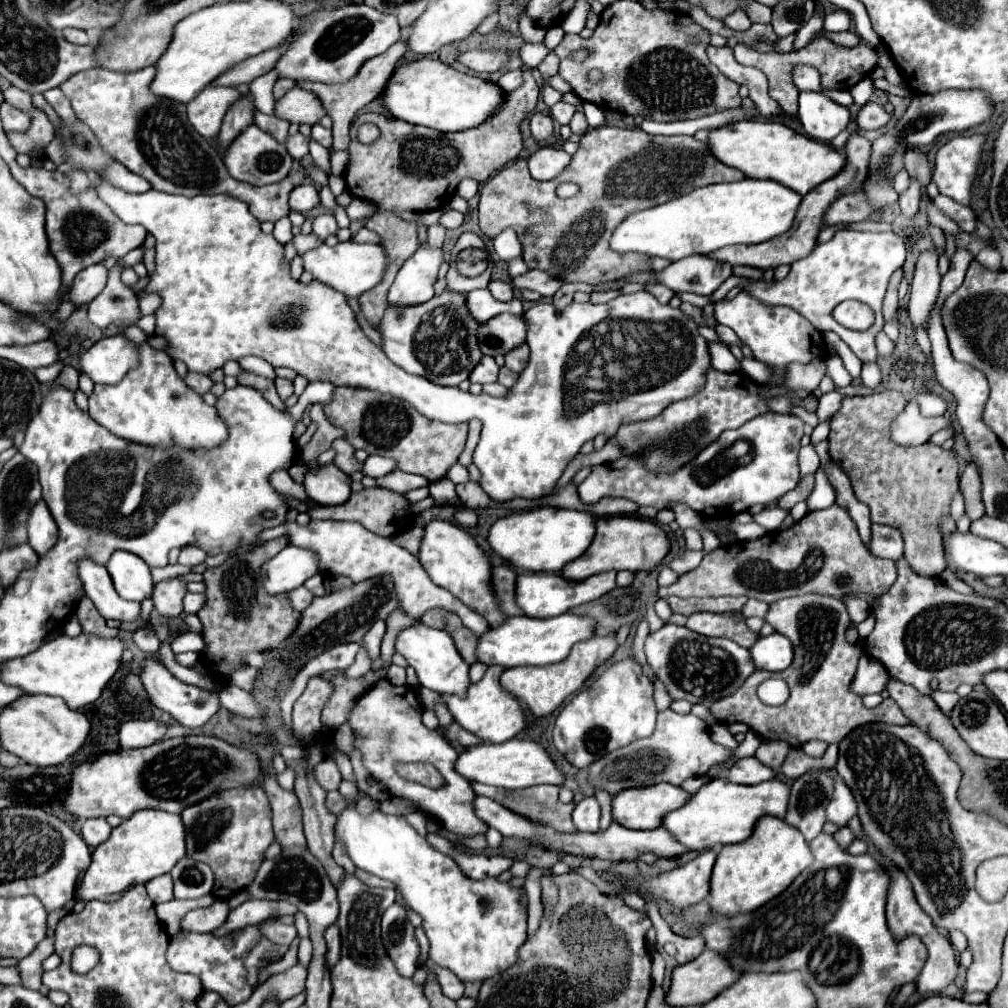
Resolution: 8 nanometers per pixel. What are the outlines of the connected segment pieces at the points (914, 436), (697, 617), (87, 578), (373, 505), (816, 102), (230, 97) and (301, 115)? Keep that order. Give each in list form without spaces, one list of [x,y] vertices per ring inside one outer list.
[[[910,401],[908,407],[898,415],[892,427],[892,439],[898,445],[922,445],[926,443],[936,431],[948,427],[946,417],[924,417],[916,401]]]
[[[694,613],[688,617],[686,627],[706,637],[728,637],[746,649],[758,639],[758,635],[748,629],[746,621],[734,613]]]
[[[84,557],[78,561],[78,577],[84,585],[86,595],[94,601],[104,619],[120,619],[124,623],[138,619],[140,603],[124,601],[118,597],[104,565],[98,565],[92,559]]]
[[[362,489],[358,493],[350,495],[350,501],[342,503],[342,505],[334,505],[334,507],[310,507],[308,513],[312,519],[334,519],[334,521],[354,521],[360,523],[364,529],[382,535],[382,537],[390,537],[394,535],[394,531],[402,531],[402,527],[408,527],[410,523],[410,515],[406,511],[408,501],[404,497],[400,497],[400,493],[392,493],[388,489]]]
[[[802,91],[798,119],[802,121],[806,135],[818,141],[832,141],[850,121],[850,111],[820,91]]]
[[[206,87],[188,103],[188,119],[192,127],[206,139],[216,137],[228,107],[240,97],[240,91],[234,87]]]
[[[302,87],[290,89],[284,95],[284,99],[276,101],[276,117],[286,119],[290,123],[316,125],[324,115],[326,115],[326,109],[322,101],[314,93]]]

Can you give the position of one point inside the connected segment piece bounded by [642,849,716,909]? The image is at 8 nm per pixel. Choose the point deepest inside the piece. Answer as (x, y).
(685, 886)

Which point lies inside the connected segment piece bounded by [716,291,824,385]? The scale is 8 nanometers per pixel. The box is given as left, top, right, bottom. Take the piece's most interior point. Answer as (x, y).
(777, 335)

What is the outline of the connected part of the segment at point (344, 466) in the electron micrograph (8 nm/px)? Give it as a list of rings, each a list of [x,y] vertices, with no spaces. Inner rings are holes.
[[[336,439],[334,449],[336,449],[336,459],[334,459],[336,467],[340,467],[348,475],[354,471],[362,471],[362,463],[356,461],[356,457],[354,457],[356,449],[346,439]]]

